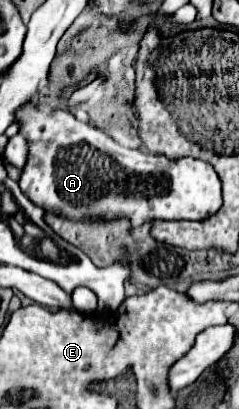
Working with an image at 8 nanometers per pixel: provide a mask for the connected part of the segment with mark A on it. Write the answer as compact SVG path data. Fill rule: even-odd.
M36 98L30 102L30 106L26 104L16 112L18 122L22 122L20 132L28 138L30 144L28 162L20 174L20 188L36 206L44 208L46 212L82 224L106 224L128 218L134 226L142 226L164 220L202 220L220 210L222 180L218 178L214 166L210 166L208 162L190 156L166 158L162 154L132 150L118 144L104 130L76 120L66 110L42 112L34 104Z

